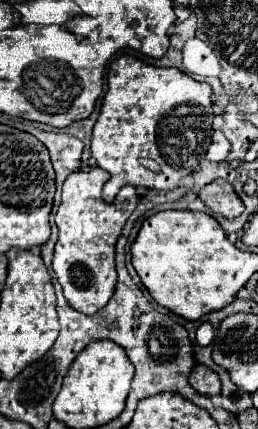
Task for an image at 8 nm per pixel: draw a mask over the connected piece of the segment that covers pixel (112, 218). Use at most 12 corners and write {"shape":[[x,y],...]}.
{"shape":[[107,170],[69,174],[53,270],[67,302],[101,310],[133,186],[101,198]]}

